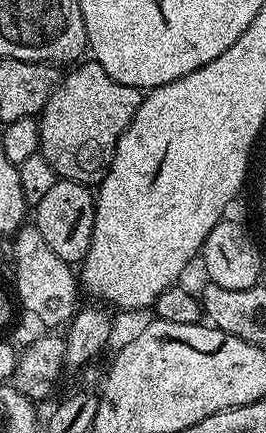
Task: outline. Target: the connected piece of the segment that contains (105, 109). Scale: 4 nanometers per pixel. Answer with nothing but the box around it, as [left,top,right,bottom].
[38,60,144,187]

